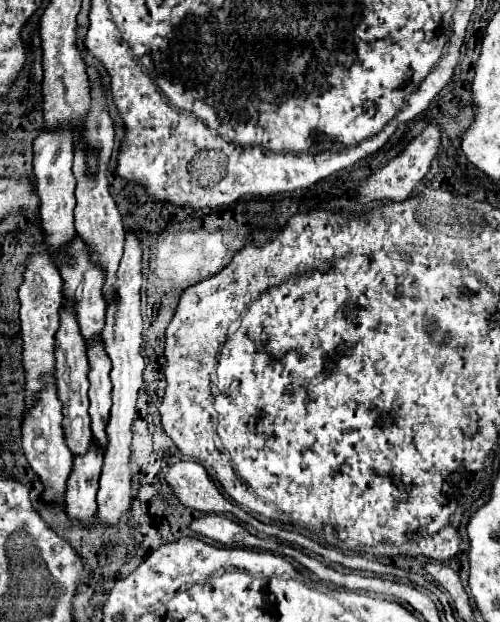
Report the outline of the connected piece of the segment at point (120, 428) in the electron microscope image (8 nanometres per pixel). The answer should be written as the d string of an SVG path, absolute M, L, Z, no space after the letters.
M136 231L126 233L124 241L124 255L120 267L116 271L116 285L114 297L116 301L108 303L106 309L106 325L102 331L102 339L106 343L106 351L112 359L112 411L106 425L108 445L104 453L104 467L100 475L100 489L98 489L98 515L104 525L116 525L120 517L124 517L130 509L130 441L132 441L132 421L136 413L136 399L138 389L142 387L144 379L144 359L142 359L142 315L140 315L140 285L142 285L142 241Z

